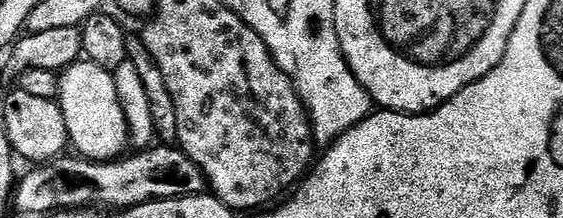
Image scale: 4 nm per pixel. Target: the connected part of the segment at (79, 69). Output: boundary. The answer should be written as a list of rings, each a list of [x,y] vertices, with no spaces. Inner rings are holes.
[[[81,60],[59,75],[58,101],[62,116],[66,116],[66,132],[71,149],[79,157],[93,162],[111,162],[129,149],[126,112],[118,100],[118,88],[113,71],[98,68],[98,64]]]

